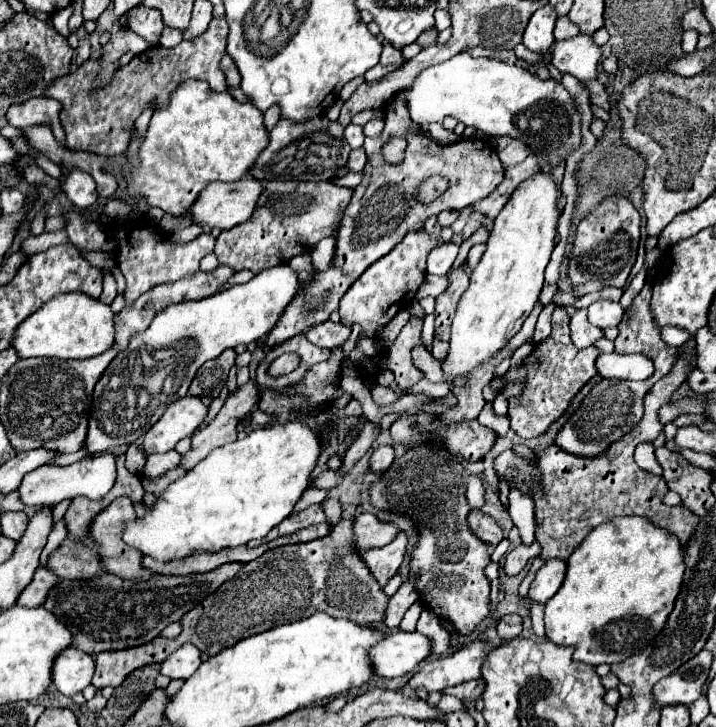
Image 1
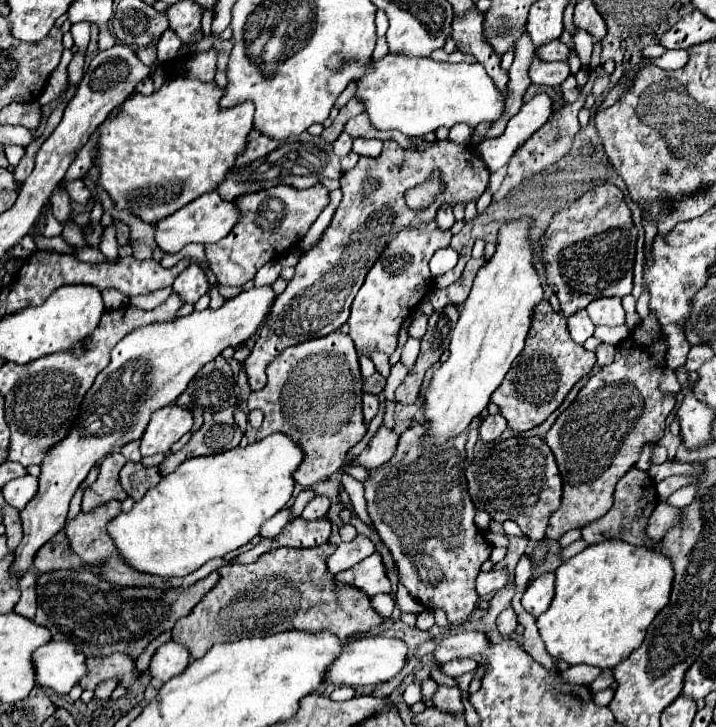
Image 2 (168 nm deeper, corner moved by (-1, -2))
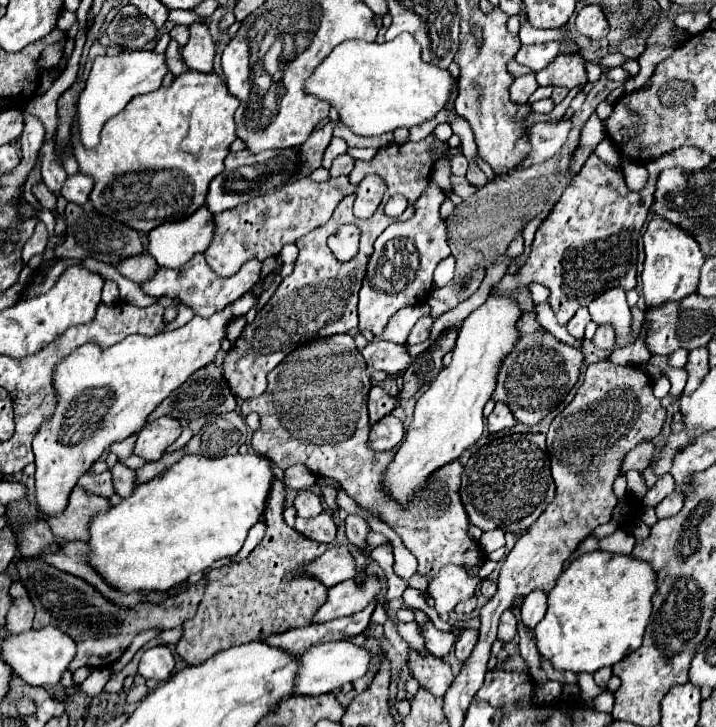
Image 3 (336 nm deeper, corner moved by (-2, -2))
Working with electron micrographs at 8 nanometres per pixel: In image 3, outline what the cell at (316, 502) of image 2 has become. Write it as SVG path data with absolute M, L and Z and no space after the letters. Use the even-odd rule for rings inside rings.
M301 490L295 498L295 508L301 518L311 518L323 512L323 502L321 502L321 496L315 494L313 490Z

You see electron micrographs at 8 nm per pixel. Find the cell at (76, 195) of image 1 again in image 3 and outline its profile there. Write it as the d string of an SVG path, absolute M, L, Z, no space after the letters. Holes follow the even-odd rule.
M75 174L75 176L69 176L63 184L63 190L61 190L61 196L67 200L67 202L73 202L73 204L85 204L89 200L89 192L93 188L93 180L85 174Z

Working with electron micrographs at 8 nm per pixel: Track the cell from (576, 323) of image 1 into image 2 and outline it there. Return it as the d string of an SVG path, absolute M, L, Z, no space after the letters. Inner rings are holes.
M578 310L568 318L568 332L576 344L584 344L594 334L594 324L588 318L586 310Z

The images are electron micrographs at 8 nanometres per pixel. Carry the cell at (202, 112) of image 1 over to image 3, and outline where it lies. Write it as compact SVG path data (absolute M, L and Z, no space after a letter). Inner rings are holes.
M189 70L177 76L169 88L159 88L133 98L103 126L101 144L95 150L85 150L75 136L73 152L79 162L79 172L91 176L95 182L89 196L95 210L139 232L151 232L163 222L175 222L191 216L205 202L209 182L223 172L223 160L229 154L231 142L237 138L233 120L237 106L239 100L227 92L219 74Z

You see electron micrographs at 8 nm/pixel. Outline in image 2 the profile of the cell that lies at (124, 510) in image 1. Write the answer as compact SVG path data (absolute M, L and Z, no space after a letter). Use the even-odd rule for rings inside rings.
M110 500L90 512L80 512L76 518L68 520L64 532L68 536L72 552L76 552L82 562L94 564L94 560L102 560L102 556L112 556L116 552L114 542L106 532L106 524L120 514L120 502Z

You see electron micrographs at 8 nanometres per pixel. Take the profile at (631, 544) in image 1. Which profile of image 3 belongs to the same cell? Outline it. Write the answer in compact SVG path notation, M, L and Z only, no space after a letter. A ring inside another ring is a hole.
M593 550L575 558L559 576L555 588L549 592L549 608L545 592L529 592L521 604L521 618L525 626L535 628L539 654L545 656L555 670L571 672L597 672L603 666L613 666L627 652L633 652L643 642L645 626L651 616L651 598L655 594L655 570L643 560L635 560L631 554L613 554L605 550Z

